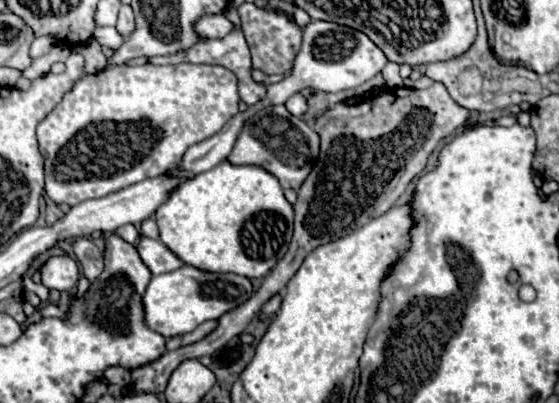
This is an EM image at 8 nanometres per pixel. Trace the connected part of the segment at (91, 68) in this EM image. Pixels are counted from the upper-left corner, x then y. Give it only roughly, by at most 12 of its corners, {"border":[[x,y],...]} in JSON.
{"border":[[95,40],[73,48],[86,61],[86,74],[96,74],[106,66],[101,46]]}

